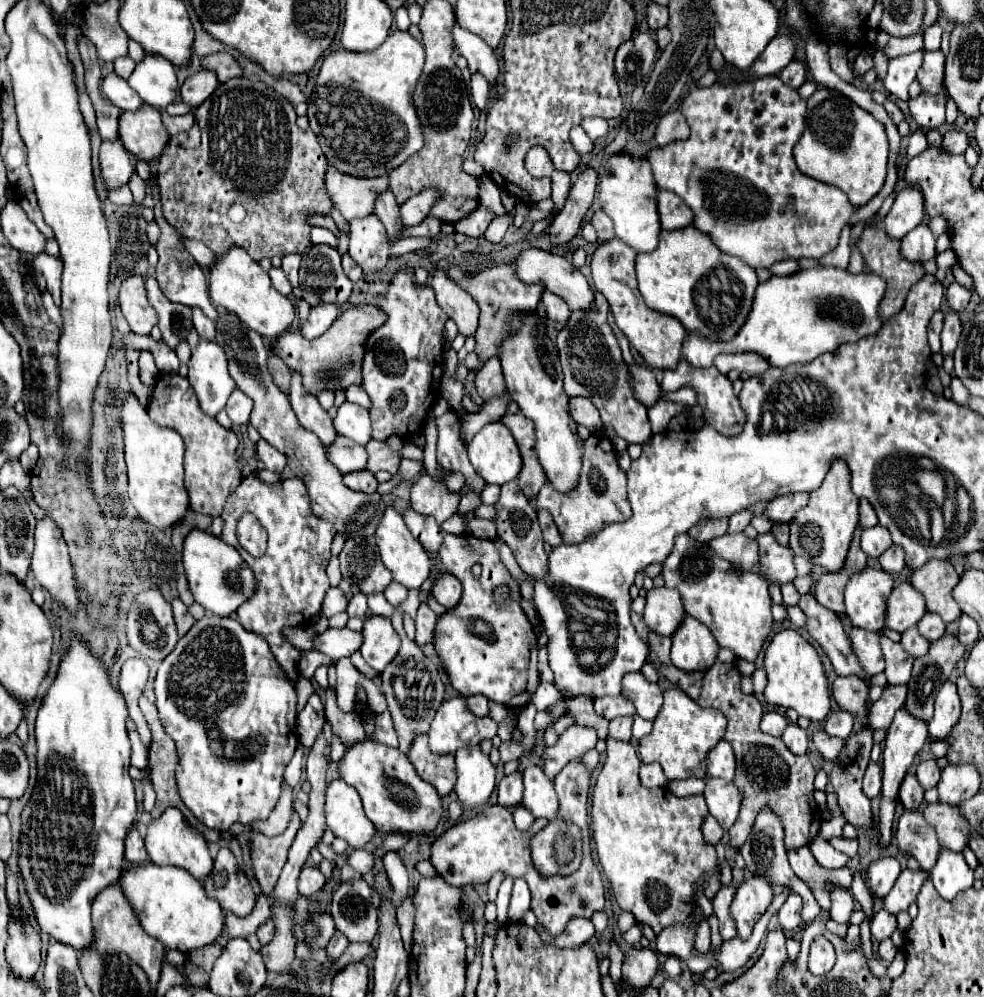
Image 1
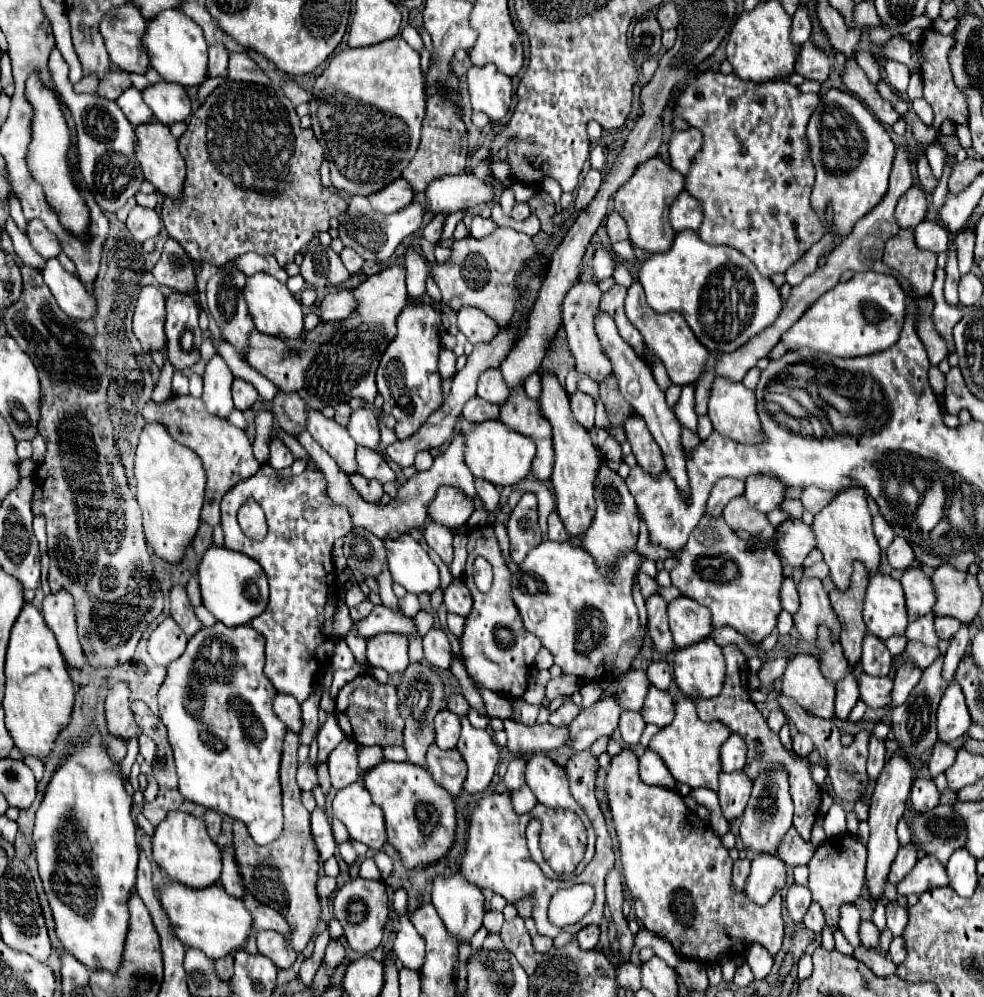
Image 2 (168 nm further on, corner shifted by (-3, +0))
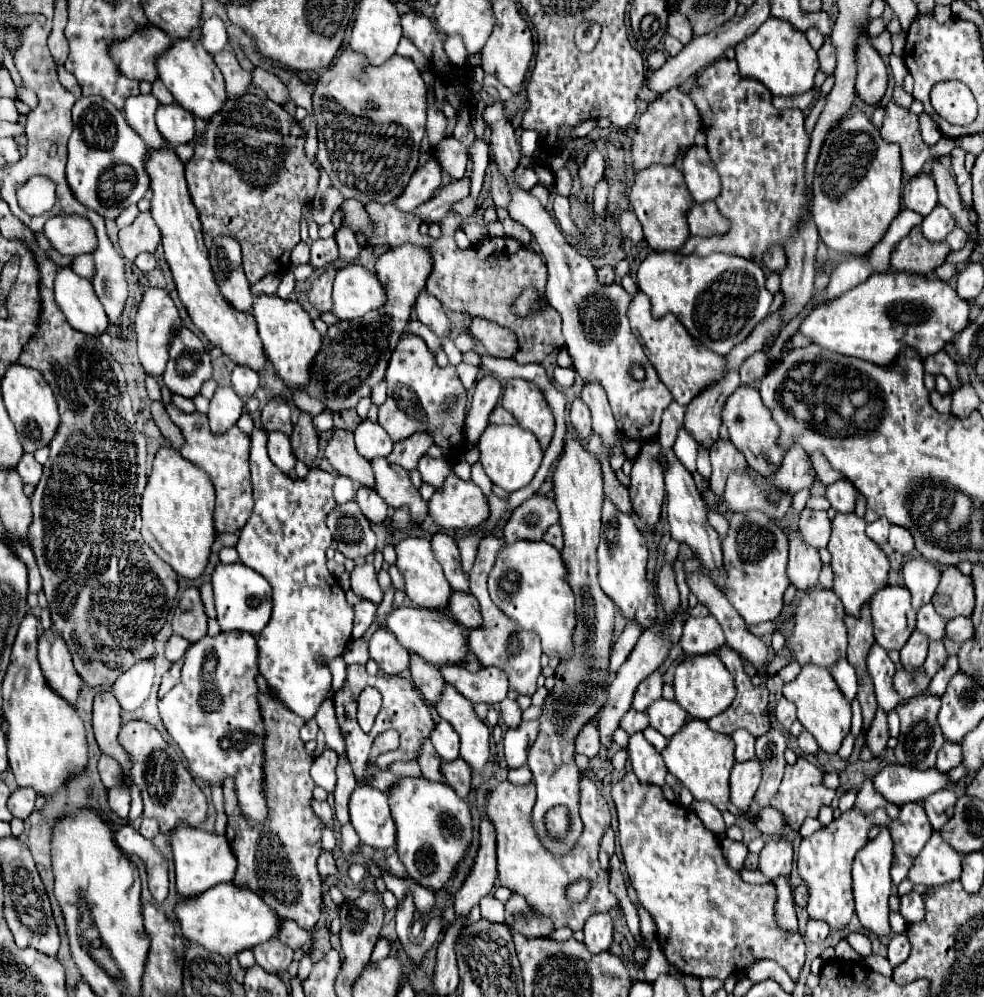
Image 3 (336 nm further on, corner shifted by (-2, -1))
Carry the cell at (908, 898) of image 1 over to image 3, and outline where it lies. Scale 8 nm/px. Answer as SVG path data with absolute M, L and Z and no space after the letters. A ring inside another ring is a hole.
M934 832L932 838L926 842L920 856L914 860L908 880L912 884L924 886L938 886L950 880L958 880L962 872L960 854L954 852L948 844L942 842L940 834Z

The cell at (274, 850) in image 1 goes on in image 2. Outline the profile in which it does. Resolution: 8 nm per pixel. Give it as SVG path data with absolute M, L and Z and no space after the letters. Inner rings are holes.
M287 729L285 743L283 743L283 757L281 757L281 793L283 793L283 815L285 815L285 827L283 833L269 845L261 847L257 845L249 835L245 827L239 827L239 821L233 821L233 841L235 841L235 853L239 863L239 873L243 879L243 887L247 893L251 893L257 901L267 903L289 921L291 925L291 947L295 947L297 953L305 949L309 939L313 937L319 917L321 917L321 903L317 895L317 871L319 871L319 851L311 837L311 821L309 811L301 803L301 789L295 781L297 771L297 749L299 749L299 735Z

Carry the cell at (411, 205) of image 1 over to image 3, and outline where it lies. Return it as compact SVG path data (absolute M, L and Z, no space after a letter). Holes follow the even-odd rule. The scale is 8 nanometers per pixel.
M518 166L514 170L514 176L516 176L514 184L518 184L518 188L522 188L524 192L530 192L530 188L534 184L538 184L538 176L536 176L536 172L530 166Z

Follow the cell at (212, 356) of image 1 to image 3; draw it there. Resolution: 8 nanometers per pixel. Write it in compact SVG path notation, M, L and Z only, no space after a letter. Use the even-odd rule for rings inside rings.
M218 386L210 400L210 428L214 434L222 434L232 428L242 414L242 400L230 386Z

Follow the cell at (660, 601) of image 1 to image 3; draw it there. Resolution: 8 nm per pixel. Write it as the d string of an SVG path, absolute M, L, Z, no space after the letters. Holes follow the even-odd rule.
M690 616L684 622L684 632L680 640L684 654L688 656L690 654L710 654L718 650L724 642L726 642L724 632L714 616L706 616L706 618Z

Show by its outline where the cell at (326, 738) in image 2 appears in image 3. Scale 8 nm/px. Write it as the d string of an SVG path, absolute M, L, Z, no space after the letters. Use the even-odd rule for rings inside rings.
M324 750L320 756L314 758L310 776L316 782L316 786L324 788L326 792L334 790L334 784L336 784L334 768L336 768L336 762L338 762L338 754L334 750Z

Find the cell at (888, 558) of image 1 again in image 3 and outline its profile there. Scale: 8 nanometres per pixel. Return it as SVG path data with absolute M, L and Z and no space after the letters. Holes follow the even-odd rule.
M892 526L890 528L890 546L902 554L902 556L910 556L914 552L914 540L912 534L906 528L900 526Z

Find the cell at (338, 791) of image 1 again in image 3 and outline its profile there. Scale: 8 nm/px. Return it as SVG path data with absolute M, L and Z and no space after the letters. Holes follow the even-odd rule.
M362 784L354 788L350 796L350 824L366 846L386 850L396 844L396 826L390 816L388 798L380 790Z

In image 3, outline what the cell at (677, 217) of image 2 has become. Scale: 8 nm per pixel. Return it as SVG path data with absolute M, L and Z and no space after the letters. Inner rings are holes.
M712 200L708 202L694 202L690 206L690 210L686 212L686 220L688 220L688 228L694 236L714 236L720 232L726 232L726 228L730 226L718 212L716 204Z

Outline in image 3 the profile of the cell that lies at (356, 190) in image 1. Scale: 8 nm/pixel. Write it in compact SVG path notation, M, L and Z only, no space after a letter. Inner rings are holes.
M430 160L426 166L418 168L418 172L414 172L414 176L410 178L410 184L406 186L406 192L402 192L398 200L394 200L394 206L398 206L398 210L402 212L412 212L416 206L430 200L440 186L440 172L442 170L436 160Z

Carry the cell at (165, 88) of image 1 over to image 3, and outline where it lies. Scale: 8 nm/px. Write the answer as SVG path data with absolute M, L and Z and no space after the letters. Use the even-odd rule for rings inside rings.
M160 104L156 110L156 126L164 140L174 148L194 138L194 116L180 104Z

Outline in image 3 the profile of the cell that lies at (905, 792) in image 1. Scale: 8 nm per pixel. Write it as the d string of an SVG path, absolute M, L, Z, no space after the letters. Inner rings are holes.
M944 788L942 792L934 792L934 796L928 796L922 802L934 830L942 828L946 824L946 820L952 816L954 802L956 802L956 796L954 796L954 792L950 788Z

